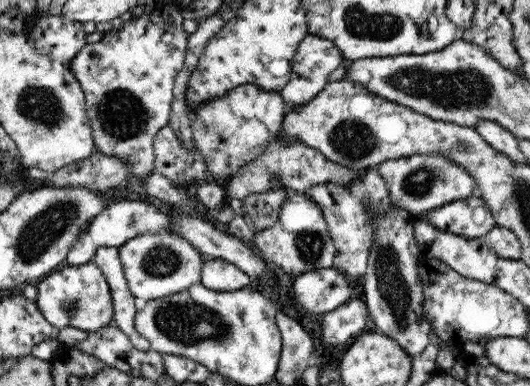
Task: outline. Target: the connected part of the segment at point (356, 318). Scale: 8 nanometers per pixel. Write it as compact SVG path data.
M358 299L338 306L322 318L322 341L334 346L350 344L366 330L368 317L366 304Z

